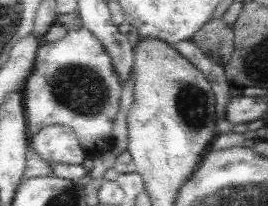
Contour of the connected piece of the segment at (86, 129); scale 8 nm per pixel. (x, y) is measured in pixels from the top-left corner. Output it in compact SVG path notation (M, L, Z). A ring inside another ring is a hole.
M87 28L67 30L60 40L42 41L33 69L24 82L24 112L28 136L31 137L43 126L63 124L74 129L82 148L92 157L111 150L111 131L119 110L121 85L111 65L109 54Z

